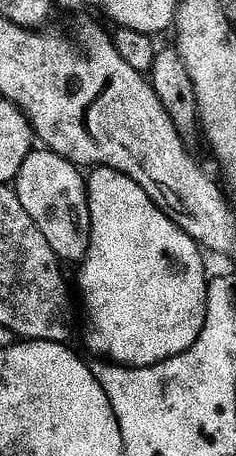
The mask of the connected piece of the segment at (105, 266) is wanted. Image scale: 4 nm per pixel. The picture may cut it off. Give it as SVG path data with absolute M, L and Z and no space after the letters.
M93 167L86 176L88 190L88 209L90 210L90 238L88 239L88 252L84 255L80 268L80 296L84 299L84 308L88 311L88 325L84 328L84 344L90 351L96 352L97 357L103 358L113 364L127 364L130 368L141 368L147 364L157 364L159 360L170 358L179 352L185 352L198 338L202 330L202 322L206 314L206 298L208 297L209 277L204 276L204 260L202 249L195 240L191 240L183 230L178 227L138 186L138 182L130 182L126 174L113 168Z

